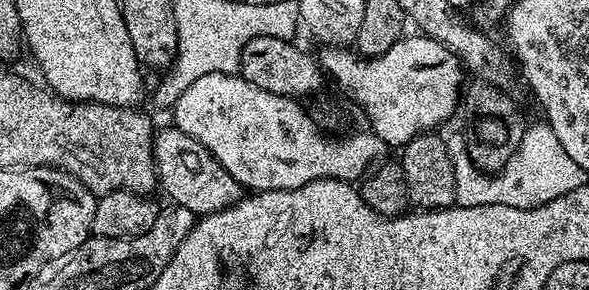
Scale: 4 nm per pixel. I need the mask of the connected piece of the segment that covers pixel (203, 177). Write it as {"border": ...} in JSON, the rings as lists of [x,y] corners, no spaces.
{"border":[[[168,126],[160,127],[155,133],[153,146],[153,158],[155,159],[155,179],[158,187],[163,188],[166,198],[172,204],[185,206],[185,210],[194,212],[196,217],[208,216],[214,212],[220,212],[226,208],[232,208],[238,200],[242,200],[245,189],[213,158],[197,138],[189,138],[179,128]]]}

